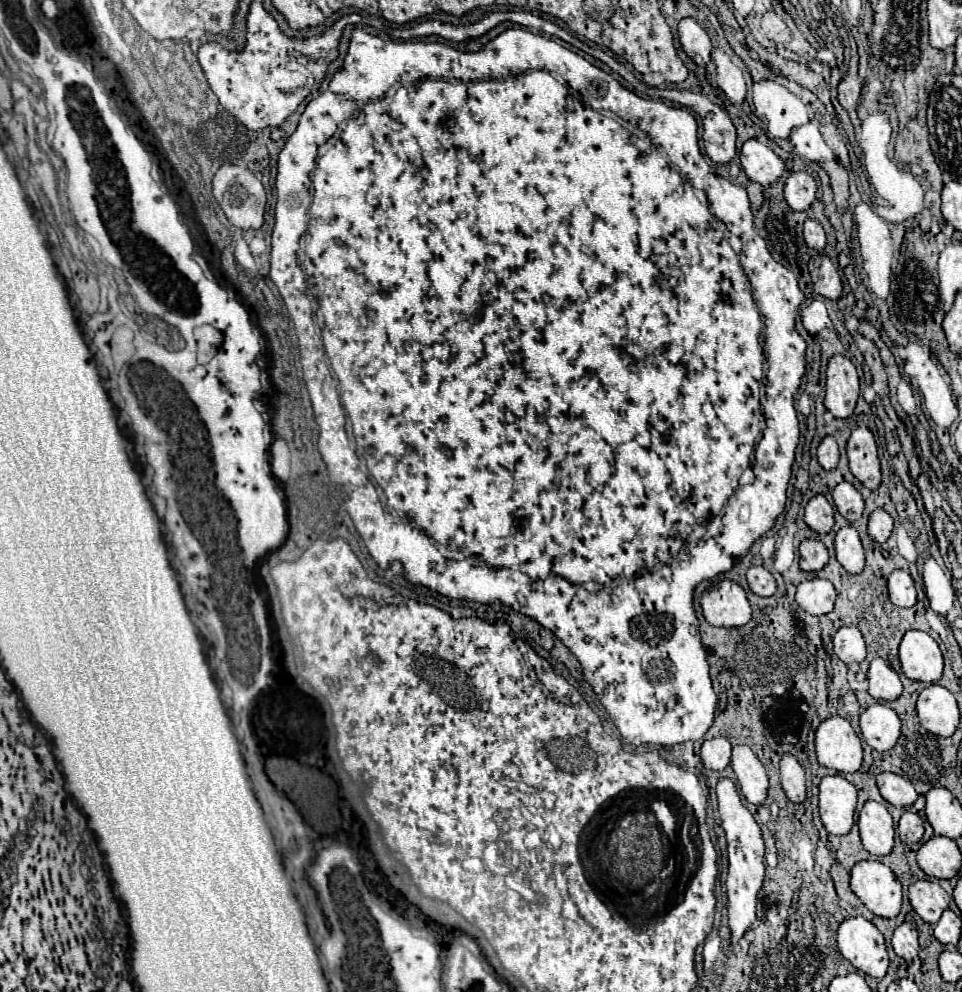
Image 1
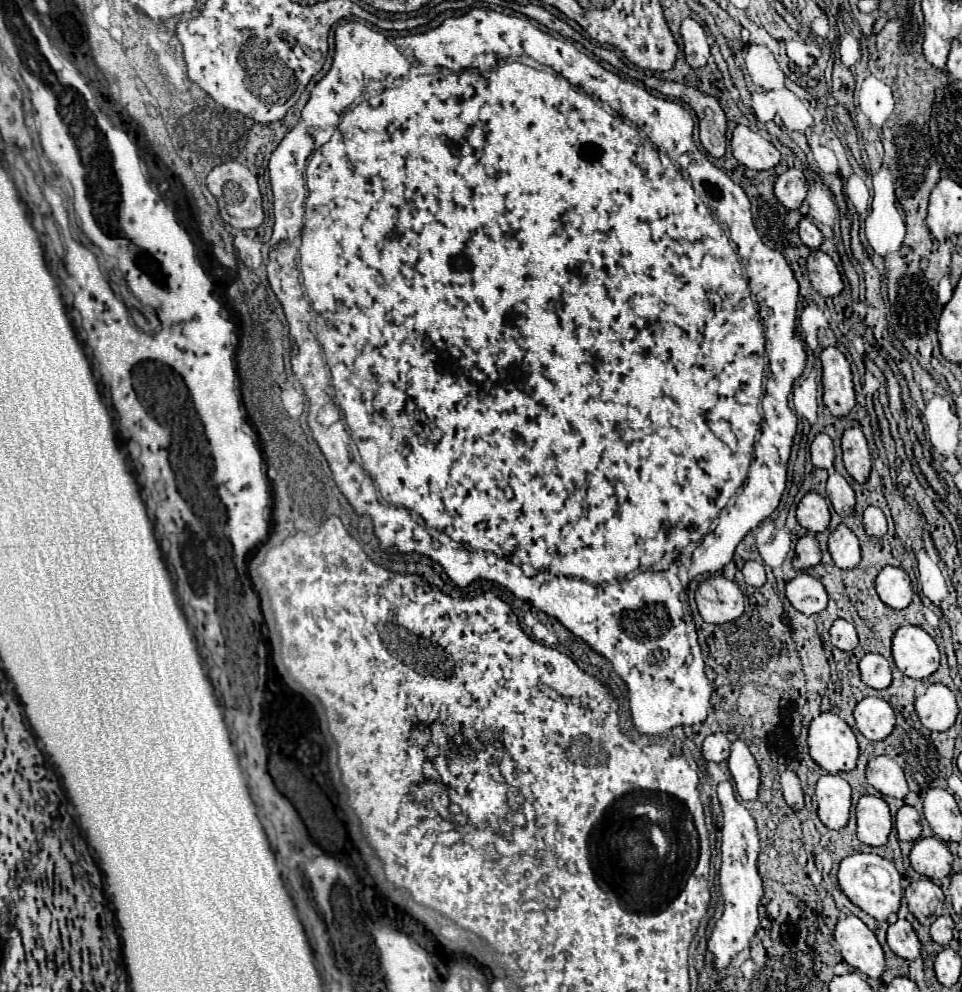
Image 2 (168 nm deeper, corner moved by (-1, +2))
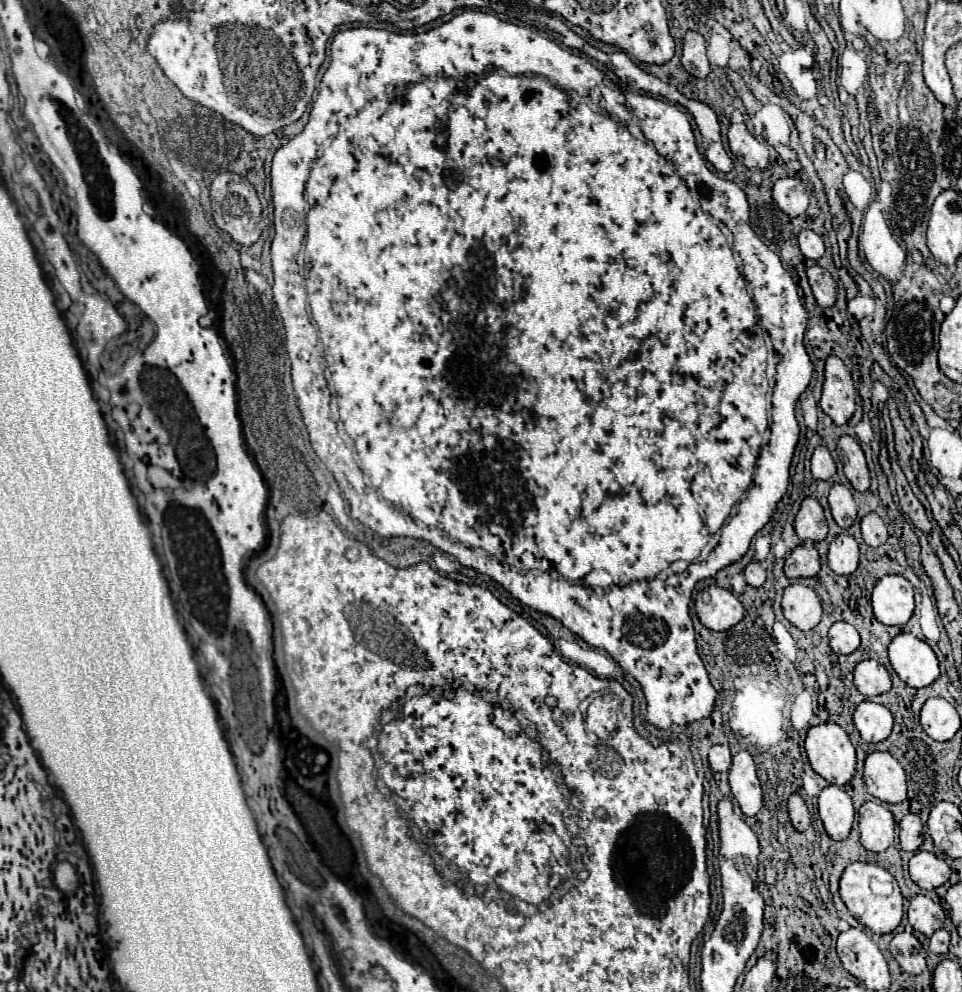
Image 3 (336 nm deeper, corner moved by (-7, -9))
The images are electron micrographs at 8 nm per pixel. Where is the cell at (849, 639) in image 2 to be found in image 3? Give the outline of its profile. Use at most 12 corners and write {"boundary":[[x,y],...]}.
{"boundary":[[836,622],[830,632],[834,654],[852,654],[860,646],[858,630]]}

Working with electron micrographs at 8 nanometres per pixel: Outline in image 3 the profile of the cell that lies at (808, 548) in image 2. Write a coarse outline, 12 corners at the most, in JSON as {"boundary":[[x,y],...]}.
{"boundary":[[812,544],[792,550],[784,562],[788,578],[812,578],[820,556]]}

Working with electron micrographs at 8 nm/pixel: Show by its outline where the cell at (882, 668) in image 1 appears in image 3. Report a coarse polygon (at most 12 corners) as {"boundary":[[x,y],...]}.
{"boundary":[[864,660],[854,670],[854,684],[872,698],[892,688],[880,662]]}

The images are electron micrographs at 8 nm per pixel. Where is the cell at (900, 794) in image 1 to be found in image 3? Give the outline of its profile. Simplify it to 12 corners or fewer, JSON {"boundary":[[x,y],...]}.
{"boundary":[[888,752],[866,758],[866,790],[906,800],[906,772]]}

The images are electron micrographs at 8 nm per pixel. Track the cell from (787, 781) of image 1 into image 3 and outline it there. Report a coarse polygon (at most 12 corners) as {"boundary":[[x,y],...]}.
{"boundary":[[796,792],[788,798],[788,814],[796,830],[810,826],[808,806]]}

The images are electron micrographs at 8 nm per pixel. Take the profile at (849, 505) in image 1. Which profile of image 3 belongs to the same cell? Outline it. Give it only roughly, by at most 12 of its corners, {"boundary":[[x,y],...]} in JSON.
{"boundary":[[836,482],[828,502],[836,524],[848,530],[858,520],[852,492]]}

